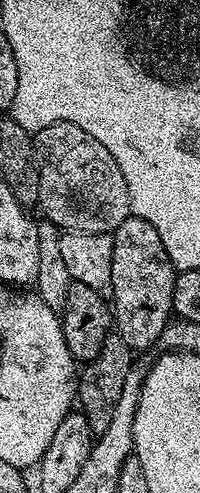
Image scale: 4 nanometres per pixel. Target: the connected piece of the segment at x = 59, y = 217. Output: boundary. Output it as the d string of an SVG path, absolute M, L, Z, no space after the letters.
M58 121L35 133L36 161L39 164L39 209L42 208L47 221L63 231L84 231L95 234L115 233L123 220L131 217L132 201L122 168L106 146L83 132L76 124Z

